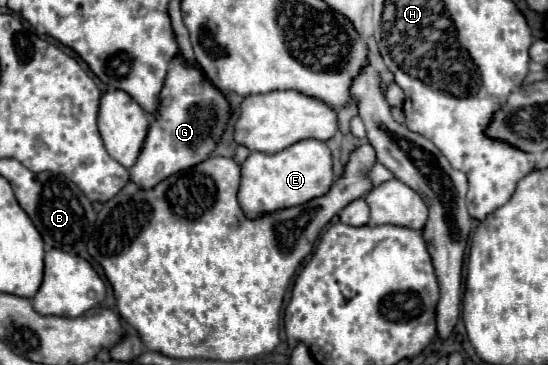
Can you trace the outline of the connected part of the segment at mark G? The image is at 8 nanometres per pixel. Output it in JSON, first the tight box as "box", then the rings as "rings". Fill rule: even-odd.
{"box":[130,56,230,190],"rings":[[[180,56],[174,58],[160,94],[160,116],[152,120],[144,148],[130,168],[130,180],[148,190],[168,176],[200,164],[216,148],[228,118],[230,106],[222,92],[200,70],[186,64]]]}

